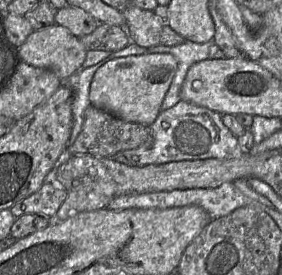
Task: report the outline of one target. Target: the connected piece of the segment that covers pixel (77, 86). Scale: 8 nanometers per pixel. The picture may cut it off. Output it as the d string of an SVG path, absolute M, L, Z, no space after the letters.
M103 60L93 66L83 69L82 67L67 80L63 85L72 90L72 114L73 127L69 139L69 145L76 139L82 130L85 110L91 106L89 99L90 84L95 72L108 60Z

